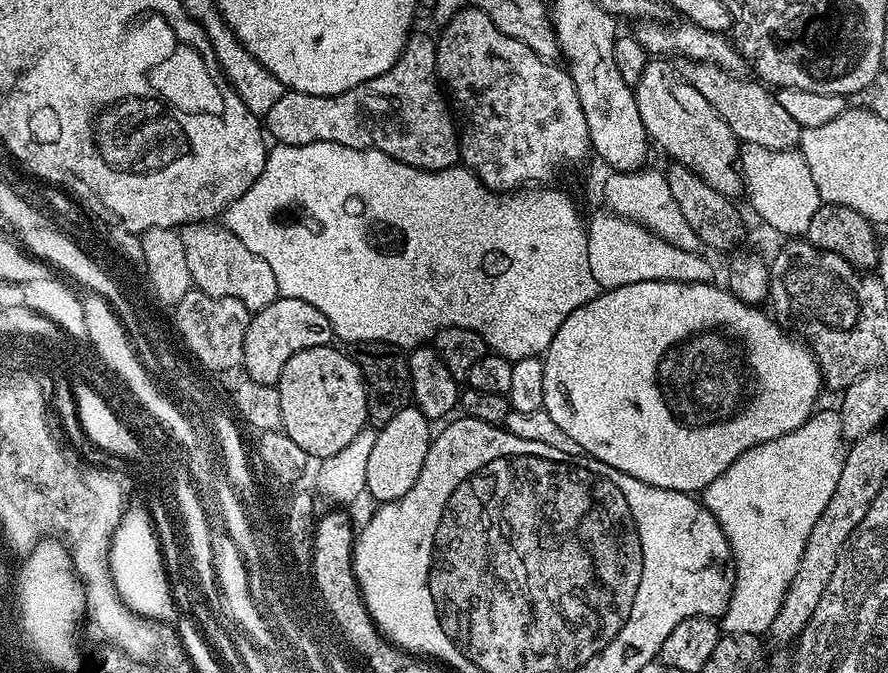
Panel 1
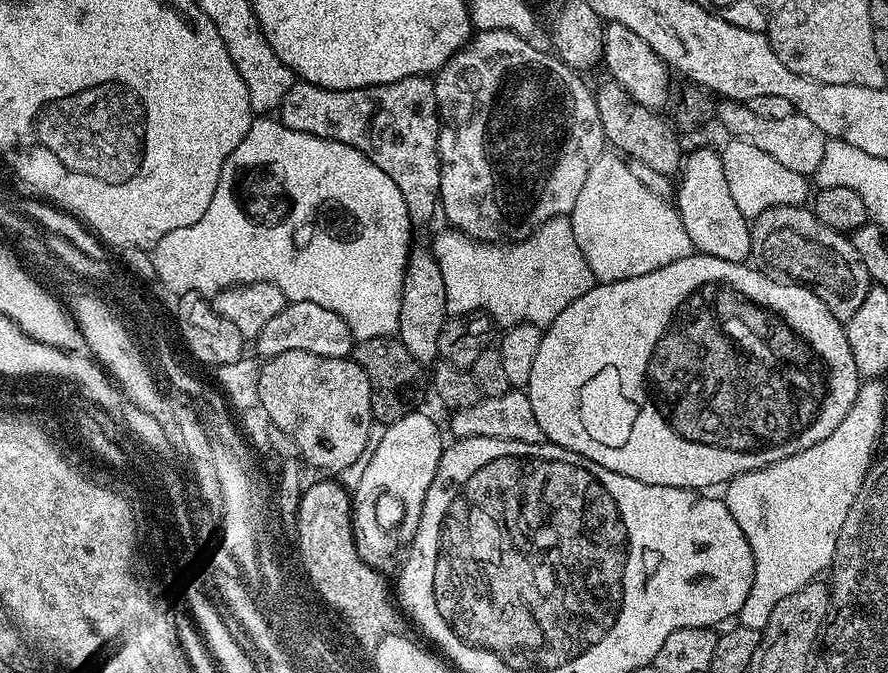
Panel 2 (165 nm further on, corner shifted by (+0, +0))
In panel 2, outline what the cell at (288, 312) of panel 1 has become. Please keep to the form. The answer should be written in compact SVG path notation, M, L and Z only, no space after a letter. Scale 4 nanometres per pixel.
M318 302L285 303L282 314L278 314L262 326L254 338L255 355L260 358L286 354L286 350L306 350L306 354L322 354L322 358L351 357L354 337L350 326L334 310L318 306Z

